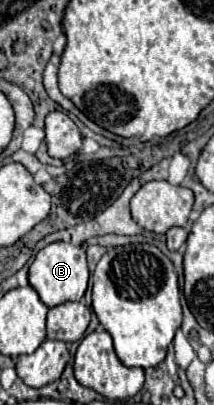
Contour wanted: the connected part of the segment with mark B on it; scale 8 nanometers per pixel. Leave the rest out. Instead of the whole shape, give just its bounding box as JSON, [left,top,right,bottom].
[29,242,89,308]

